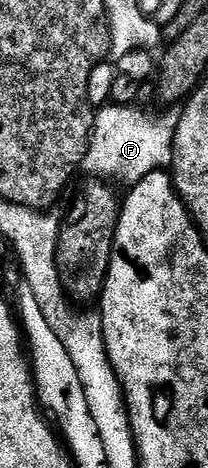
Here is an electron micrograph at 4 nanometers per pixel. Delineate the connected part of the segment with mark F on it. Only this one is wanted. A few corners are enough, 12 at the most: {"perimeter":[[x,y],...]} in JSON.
{"perimeter":[[96,113],[84,171],[132,186],[173,163],[178,113]]}

